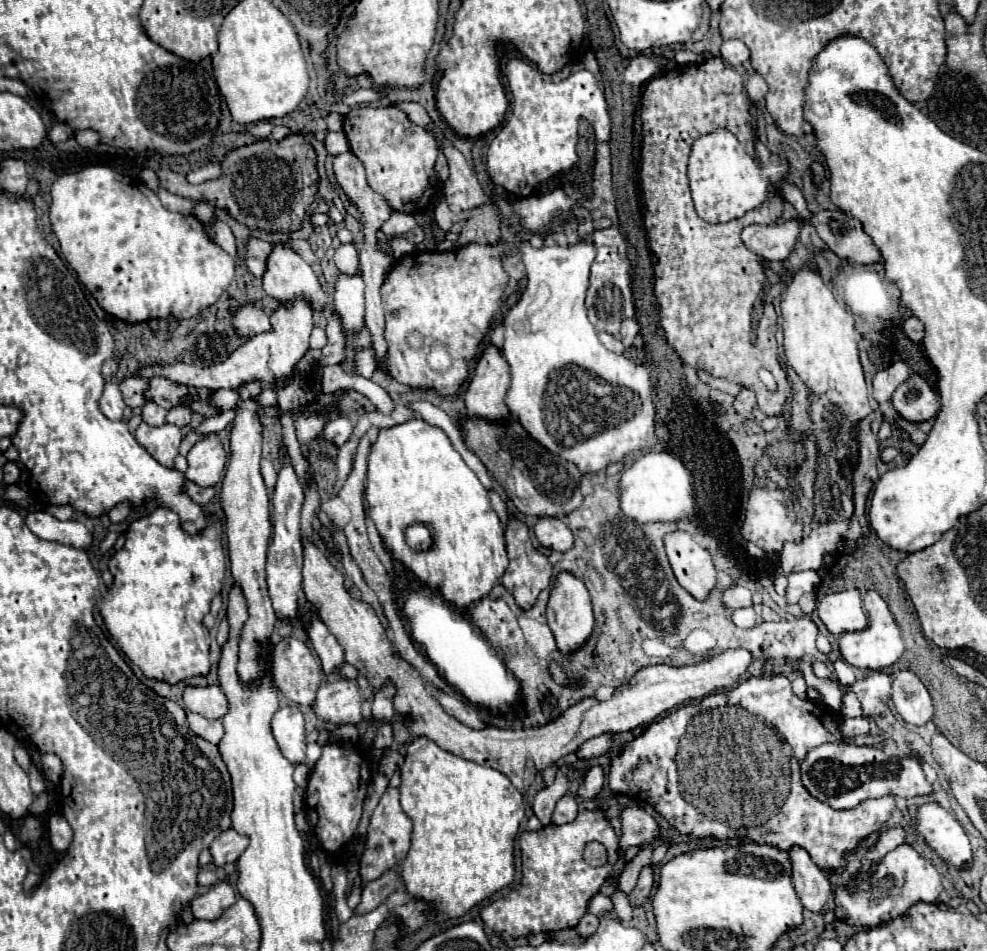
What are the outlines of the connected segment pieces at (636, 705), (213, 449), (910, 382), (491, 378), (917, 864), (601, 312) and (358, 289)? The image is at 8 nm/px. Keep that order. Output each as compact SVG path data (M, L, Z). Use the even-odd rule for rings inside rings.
M303 539L303 547L305 547L303 593L307 595L309 603L317 607L317 613L321 621L327 625L327 629L337 637L339 645L343 647L345 661L353 665L359 671L359 675L363 675L371 683L373 689L383 689L385 681L389 679L393 681L397 689L393 697L393 709L413 735L425 735L431 741L435 741L441 749L453 755L477 761L481 765L489 765L505 773L521 793L529 789L529 785L533 783L535 775L541 769L573 753L587 739L603 735L605 731L613 731L613 733L631 731L639 725L651 723L653 719L685 703L687 699L699 701L709 693L729 689L735 685L735 681L741 679L741 675L747 671L749 663L753 661L753 655L745 653L745 649L731 649L711 659L703 659L701 663L695 665L683 665L683 667L653 665L641 669L629 681L629 685L615 689L615 695L609 701L587 697L577 705L569 707L557 721L553 721L553 725L547 723L543 727L521 729L521 731L497 729L491 725L483 729L471 729L467 725L461 725L457 719L449 717L441 709L441 705L427 693L419 671L399 655L399 651L391 643L373 607L353 599L347 593L347 589L343 587L343 575L327 561L327 557L311 541Z
M219 433L203 435L203 439L197 441L187 453L187 463L189 469L185 471L185 477L189 481L201 487L211 487L219 483L227 463L227 451Z
M915 373L895 391L891 401L893 401L895 411L911 423L931 421L935 419L937 409L939 409L935 391L927 385L923 377Z
M489 345L483 355L477 361L473 379L463 395L465 401L465 409L467 409L467 417L479 417L485 421L507 421L509 419L509 411L505 407L505 393L509 389L509 365L505 365L505 359L501 355L501 351L493 345Z
M903 843L881 859L877 873L869 881L855 879L853 889L849 891L843 887L835 889L835 903L837 903L835 915L837 919L845 919L851 925L877 927L885 921L891 921L893 917L899 917L901 913L905 913L905 909L909 909L917 901L935 903L941 891L943 885L937 869L927 859L923 859L911 845ZM867 883L871 885L867 887Z
M617 227L595 229L583 241L593 241L597 257L591 265L589 289L587 289L587 315L597 331L607 331L617 337L619 325L635 315L633 297L631 297L631 277L629 277L629 259L625 251L625 241Z
M339 273L335 281L335 291L333 291L333 311L339 317L343 331L349 333L359 333L365 325L365 299L363 299L363 277L361 273L355 275L345 275Z

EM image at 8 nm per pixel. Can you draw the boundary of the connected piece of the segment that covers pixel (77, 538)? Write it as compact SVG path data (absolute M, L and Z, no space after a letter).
M31 511L25 521L29 529L41 539L61 541L67 545L81 545L83 549L91 545L91 533L81 521L75 521L75 519L61 521L45 511Z

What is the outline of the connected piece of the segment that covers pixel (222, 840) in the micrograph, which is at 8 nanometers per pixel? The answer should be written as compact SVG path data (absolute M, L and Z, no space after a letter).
M235 829L223 831L211 845L211 855L215 859L217 867L223 867L225 863L235 863L239 855L247 849L249 837L239 835Z

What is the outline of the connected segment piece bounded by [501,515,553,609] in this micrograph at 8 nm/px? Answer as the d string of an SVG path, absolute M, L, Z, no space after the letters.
M511 517L507 519L507 527L505 527L505 547L507 547L507 553L509 553L509 567L503 575L503 587L513 595L515 603L521 607L521 609L531 609L539 597L539 593L543 589L547 589L551 585L551 579L553 579L553 565L549 563L547 555L539 553L533 543L531 543L531 537L529 537L529 527Z

